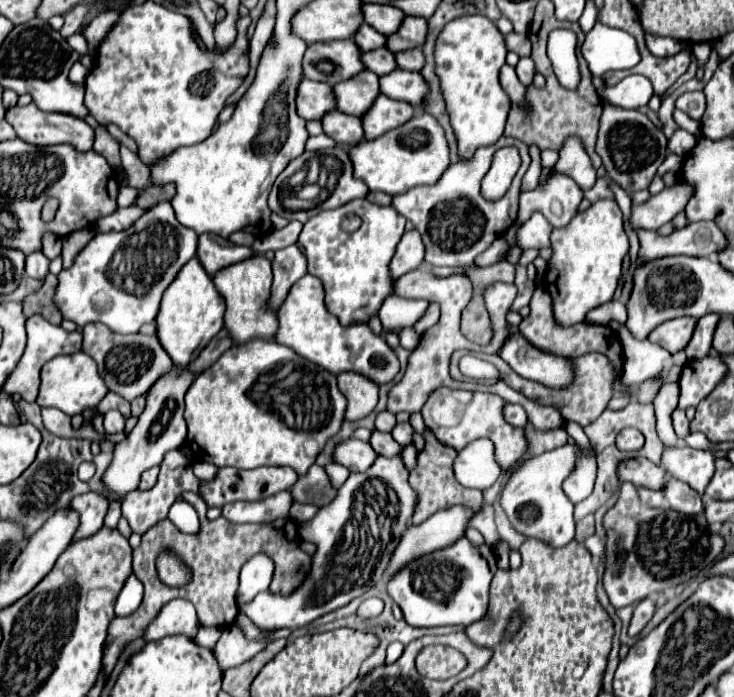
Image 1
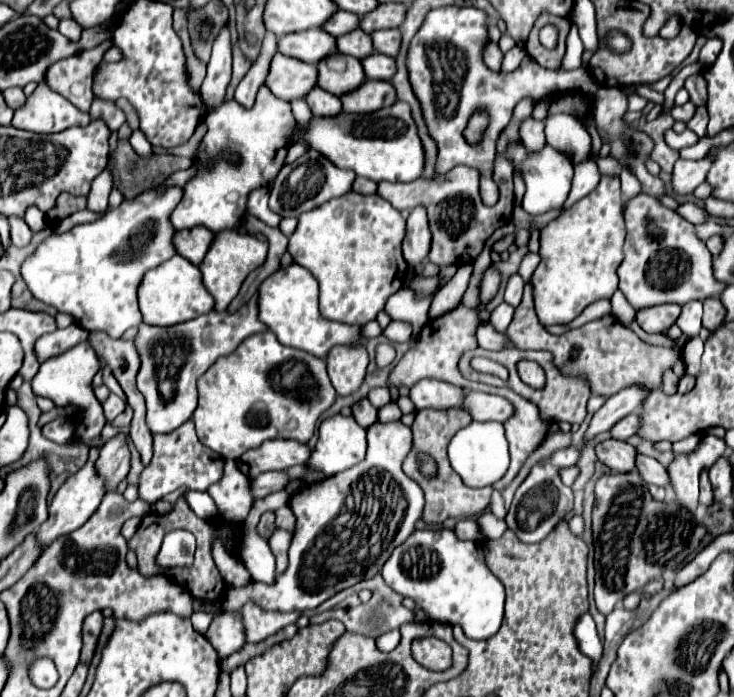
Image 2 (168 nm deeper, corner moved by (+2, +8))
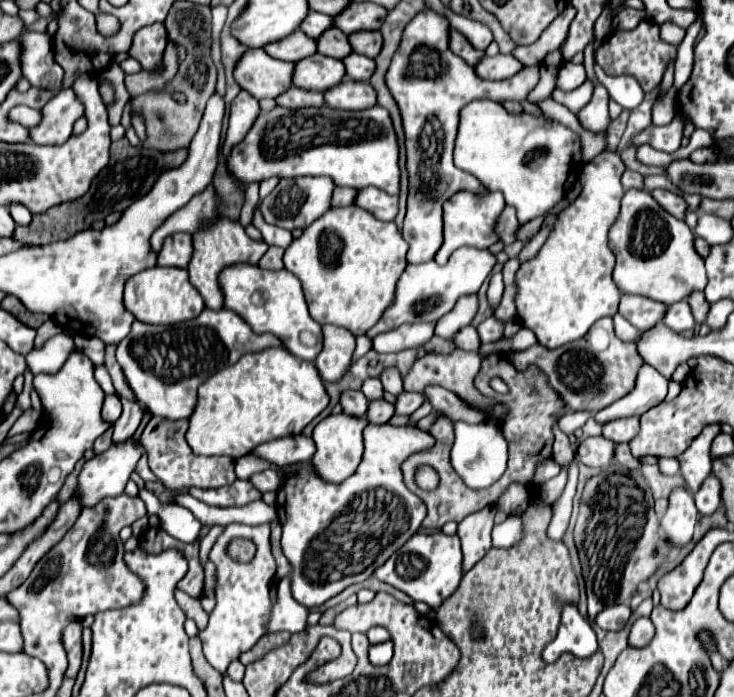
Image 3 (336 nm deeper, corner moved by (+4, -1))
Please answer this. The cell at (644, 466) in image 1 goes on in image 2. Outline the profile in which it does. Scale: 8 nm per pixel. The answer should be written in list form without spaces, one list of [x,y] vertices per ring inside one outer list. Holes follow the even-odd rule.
[[[606,440],[596,446],[596,456],[602,464],[616,472],[630,472],[636,468],[638,450],[622,440]]]

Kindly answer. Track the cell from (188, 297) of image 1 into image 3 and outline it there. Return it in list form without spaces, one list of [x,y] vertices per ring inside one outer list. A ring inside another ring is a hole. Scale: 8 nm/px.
[[[152,267],[140,271],[124,285],[124,307],[142,323],[172,325],[194,319],[202,313],[204,301],[188,281],[188,271],[178,267]]]

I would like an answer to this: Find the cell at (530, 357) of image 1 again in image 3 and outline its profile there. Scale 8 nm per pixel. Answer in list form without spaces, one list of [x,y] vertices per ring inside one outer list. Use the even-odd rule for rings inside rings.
[[[472,325],[462,327],[462,329],[454,335],[452,341],[454,341],[456,347],[460,347],[460,349],[464,349],[464,351],[478,351],[478,347],[480,347],[478,333],[476,333],[476,329],[474,329]]]

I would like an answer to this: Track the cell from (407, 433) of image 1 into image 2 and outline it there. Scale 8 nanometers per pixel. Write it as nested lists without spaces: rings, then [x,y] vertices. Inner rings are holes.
[[[390,402],[390,404],[386,404],[384,408],[378,410],[378,420],[380,422],[396,422],[400,418],[402,418],[402,412],[394,402]]]

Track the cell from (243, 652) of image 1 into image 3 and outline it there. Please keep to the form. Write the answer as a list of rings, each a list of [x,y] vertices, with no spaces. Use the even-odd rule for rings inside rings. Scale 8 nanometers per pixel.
[[[290,577],[280,579],[278,583],[278,599],[272,603],[272,617],[270,617],[270,627],[268,633],[274,631],[288,631],[288,633],[300,633],[306,629],[308,621],[308,609],[300,607],[296,599],[292,599],[292,587],[290,587]]]

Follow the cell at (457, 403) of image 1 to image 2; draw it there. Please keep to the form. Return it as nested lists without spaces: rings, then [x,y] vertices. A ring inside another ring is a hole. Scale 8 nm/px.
[[[420,380],[416,386],[410,388],[410,400],[416,408],[434,408],[434,410],[450,410],[450,408],[462,408],[464,390],[460,386],[454,386],[450,382],[442,380]]]

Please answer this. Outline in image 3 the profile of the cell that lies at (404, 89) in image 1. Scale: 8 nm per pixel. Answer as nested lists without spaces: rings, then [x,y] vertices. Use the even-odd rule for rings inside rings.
[[[350,53],[342,59],[344,67],[346,67],[346,77],[352,81],[368,81],[372,77],[372,71],[376,67],[374,59],[366,57],[366,55],[358,55],[358,53]]]

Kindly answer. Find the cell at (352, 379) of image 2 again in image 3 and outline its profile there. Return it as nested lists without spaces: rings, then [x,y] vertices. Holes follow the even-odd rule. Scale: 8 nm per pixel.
[[[324,325],[322,333],[324,333],[324,347],[314,359],[314,365],[324,381],[338,381],[350,367],[356,337],[348,329],[332,325]]]

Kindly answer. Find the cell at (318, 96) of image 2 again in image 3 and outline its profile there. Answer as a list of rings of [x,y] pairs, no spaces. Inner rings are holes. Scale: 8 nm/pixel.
[[[290,87],[290,91],[284,91],[284,95],[276,97],[276,105],[298,109],[298,107],[320,107],[324,105],[324,93],[320,91],[304,91],[298,87]]]

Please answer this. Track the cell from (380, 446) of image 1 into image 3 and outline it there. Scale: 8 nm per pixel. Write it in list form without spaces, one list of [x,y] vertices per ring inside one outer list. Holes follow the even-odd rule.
[[[344,391],[340,395],[340,405],[342,405],[344,413],[362,417],[364,411],[366,411],[366,407],[368,407],[368,399],[364,397],[362,391]]]

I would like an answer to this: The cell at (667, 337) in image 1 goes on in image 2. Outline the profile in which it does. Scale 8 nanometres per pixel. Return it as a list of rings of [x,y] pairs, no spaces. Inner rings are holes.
[[[662,304],[662,306],[652,306],[646,310],[640,310],[636,314],[636,318],[644,332],[664,334],[670,326],[676,324],[680,312],[682,312],[682,306],[678,306],[678,304]]]

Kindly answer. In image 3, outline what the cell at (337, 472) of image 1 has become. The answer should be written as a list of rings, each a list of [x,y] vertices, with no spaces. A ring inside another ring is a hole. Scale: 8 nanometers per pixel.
[[[262,471],[262,473],[256,473],[248,479],[260,493],[264,491],[278,491],[282,479],[278,479],[278,473],[274,471]]]

